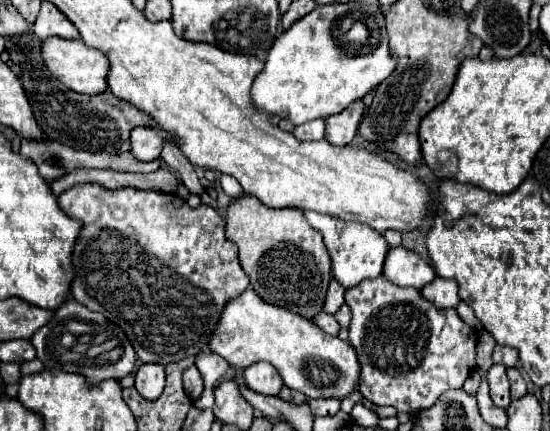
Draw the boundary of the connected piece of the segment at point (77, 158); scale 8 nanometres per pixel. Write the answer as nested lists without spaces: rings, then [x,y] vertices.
[[[25,138],[23,144],[21,144],[21,154],[29,160],[35,160],[37,168],[39,168],[39,174],[47,180],[47,182],[53,182],[53,180],[59,180],[63,176],[67,176],[69,172],[73,172],[75,168],[105,168],[105,166],[111,166],[115,170],[125,170],[125,172],[139,172],[139,173],[151,173],[161,168],[160,160],[153,160],[153,162],[139,162],[135,160],[135,156],[131,156],[129,152],[121,154],[121,156],[101,156],[101,154],[89,154],[89,152],[77,152],[77,150],[69,150],[65,148],[63,144],[59,142],[53,142],[49,138],[45,140],[29,140]]]

